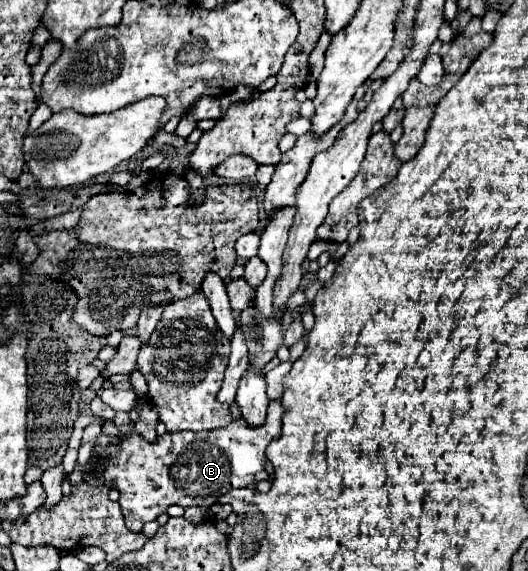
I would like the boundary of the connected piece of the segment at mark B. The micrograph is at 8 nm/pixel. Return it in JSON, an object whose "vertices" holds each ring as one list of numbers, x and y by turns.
{"vertices":[[270,401,268,419,262,427,248,427,244,425,244,419,238,419,232,421,228,427,214,431,164,433,154,443,148,443,134,429,128,437,120,439,116,455,90,459,82,467,82,475,92,485,118,489,126,527,134,533,140,533,144,523,154,521,158,515,166,513,170,505,180,505,184,509,210,509,220,495,240,487,254,487,256,483,268,479,268,473,264,469,266,447,270,445,270,441,280,437,280,429,280,401]]}

